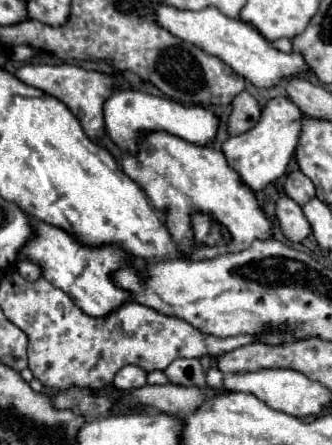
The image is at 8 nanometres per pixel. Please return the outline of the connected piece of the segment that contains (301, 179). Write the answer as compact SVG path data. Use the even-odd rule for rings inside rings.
M293 169L283 185L285 195L289 195L297 205L305 205L311 197L315 197L315 185L311 185L311 181L299 171Z

